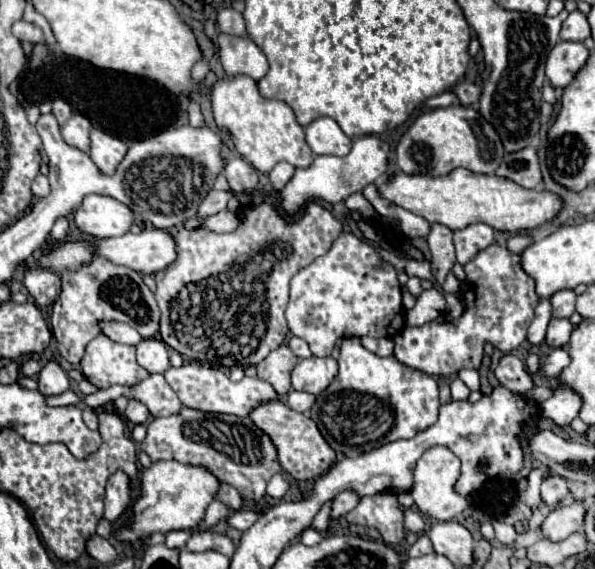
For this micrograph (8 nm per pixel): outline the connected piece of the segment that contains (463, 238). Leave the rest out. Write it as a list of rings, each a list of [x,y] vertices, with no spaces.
[[[471,224],[463,230],[455,232],[455,248],[457,248],[457,262],[465,266],[471,262],[481,250],[495,242],[495,232],[487,224]]]

